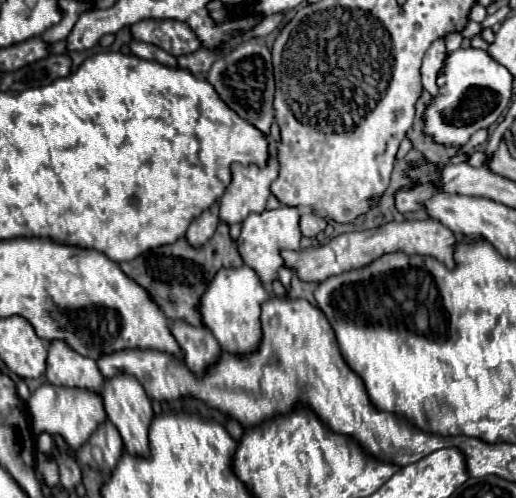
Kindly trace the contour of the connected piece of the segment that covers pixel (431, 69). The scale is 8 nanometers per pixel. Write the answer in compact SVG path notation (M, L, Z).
M435 40L435 44L431 44L431 48L427 50L425 58L423 58L423 68L421 68L421 76L423 76L423 88L431 94L437 96L437 70L443 64L443 40Z

